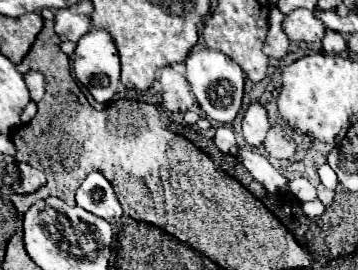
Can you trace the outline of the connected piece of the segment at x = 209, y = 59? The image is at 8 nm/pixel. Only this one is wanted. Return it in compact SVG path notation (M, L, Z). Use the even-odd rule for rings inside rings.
M200 49L200 51L192 51L186 59L186 79L192 87L192 93L198 101L198 105L202 107L202 111L206 113L206 117L210 121L216 123L230 123L242 103L242 91L244 91L244 73L242 69L224 53L214 51L214 49Z

